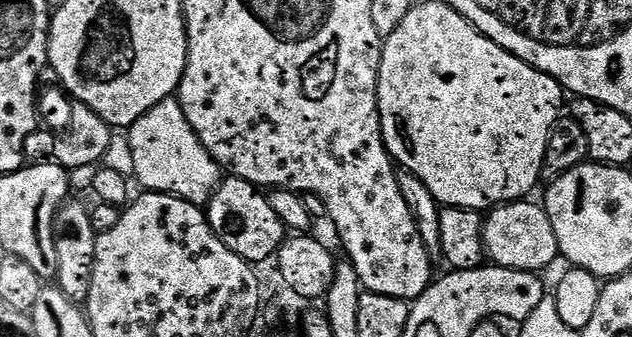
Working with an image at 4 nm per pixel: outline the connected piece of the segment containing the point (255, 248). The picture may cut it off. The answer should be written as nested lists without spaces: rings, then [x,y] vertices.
[[[237,176],[223,177],[208,203],[208,217],[214,235],[232,252],[251,264],[266,262],[277,255],[288,231],[280,216],[272,212],[269,197],[259,187]]]

